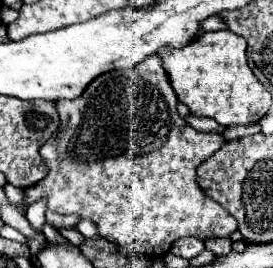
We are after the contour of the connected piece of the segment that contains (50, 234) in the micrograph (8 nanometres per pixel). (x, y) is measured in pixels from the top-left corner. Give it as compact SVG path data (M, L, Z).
M46 223L43 227L43 233L48 242L57 244L68 244L69 242L65 239L57 229L50 224Z

